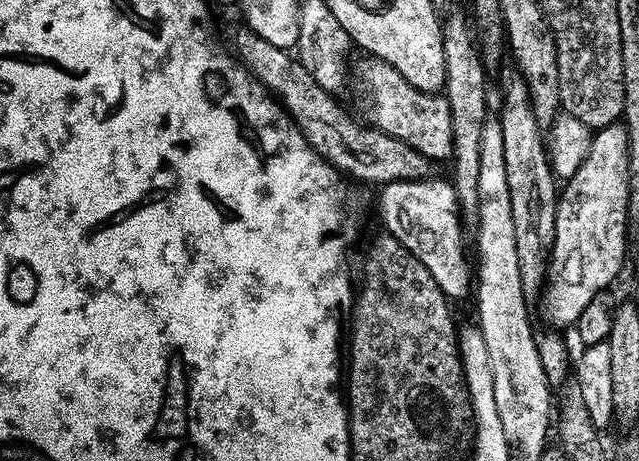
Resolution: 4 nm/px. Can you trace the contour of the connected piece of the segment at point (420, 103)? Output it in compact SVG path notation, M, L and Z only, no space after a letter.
M381 61L371 62L366 71L366 83L374 98L374 119L384 134L406 142L424 157L437 161L449 160L454 153L452 141L452 113L445 94L416 89L392 65Z

